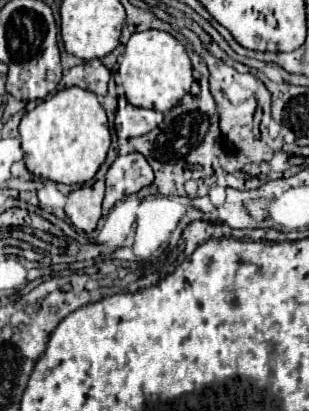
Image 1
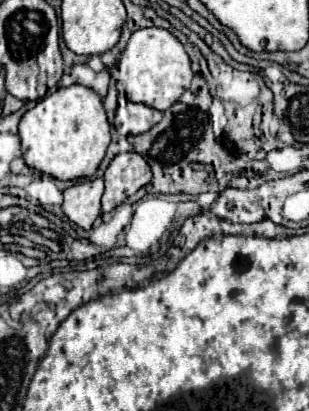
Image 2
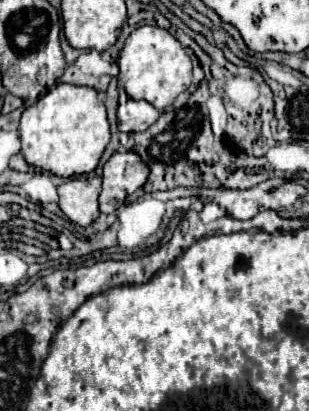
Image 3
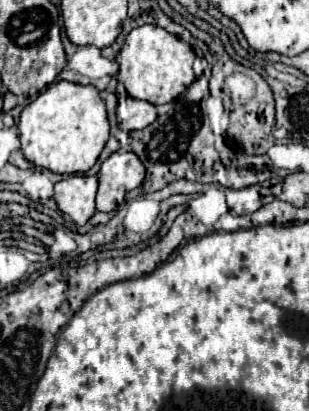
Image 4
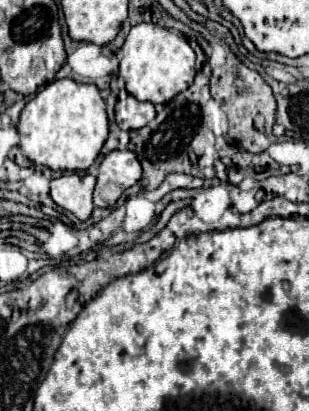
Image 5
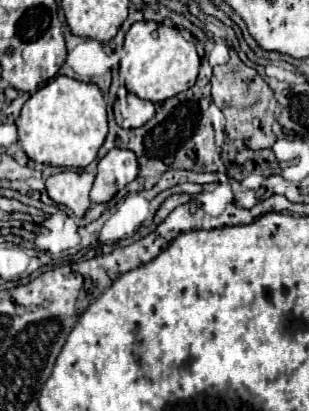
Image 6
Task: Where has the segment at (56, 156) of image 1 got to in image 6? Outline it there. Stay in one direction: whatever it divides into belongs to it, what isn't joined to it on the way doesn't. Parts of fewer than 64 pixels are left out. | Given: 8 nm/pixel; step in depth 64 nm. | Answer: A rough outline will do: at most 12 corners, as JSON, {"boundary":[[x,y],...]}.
{"boundary":[[58,76],[16,126],[30,160],[86,168],[108,134],[96,84]]}

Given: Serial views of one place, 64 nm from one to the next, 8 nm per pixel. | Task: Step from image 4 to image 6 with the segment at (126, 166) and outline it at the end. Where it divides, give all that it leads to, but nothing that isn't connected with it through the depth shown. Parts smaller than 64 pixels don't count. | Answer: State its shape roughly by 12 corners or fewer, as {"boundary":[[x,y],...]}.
{"boundary":[[112,148],[98,162],[90,192],[110,202],[136,176],[134,152]]}

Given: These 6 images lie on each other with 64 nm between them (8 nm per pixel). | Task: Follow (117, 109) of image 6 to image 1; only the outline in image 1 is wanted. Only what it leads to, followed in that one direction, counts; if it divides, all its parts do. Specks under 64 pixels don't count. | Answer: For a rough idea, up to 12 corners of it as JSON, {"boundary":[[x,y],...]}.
{"boundary":[[118,100],[116,134],[136,138],[162,122],[156,110]]}

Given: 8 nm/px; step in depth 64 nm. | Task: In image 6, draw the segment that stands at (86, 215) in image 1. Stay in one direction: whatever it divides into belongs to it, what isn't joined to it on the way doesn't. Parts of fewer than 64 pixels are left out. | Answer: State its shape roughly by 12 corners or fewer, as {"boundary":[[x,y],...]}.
{"boundary":[[64,170],[46,180],[56,204],[78,218],[92,206],[88,198],[94,174]]}

